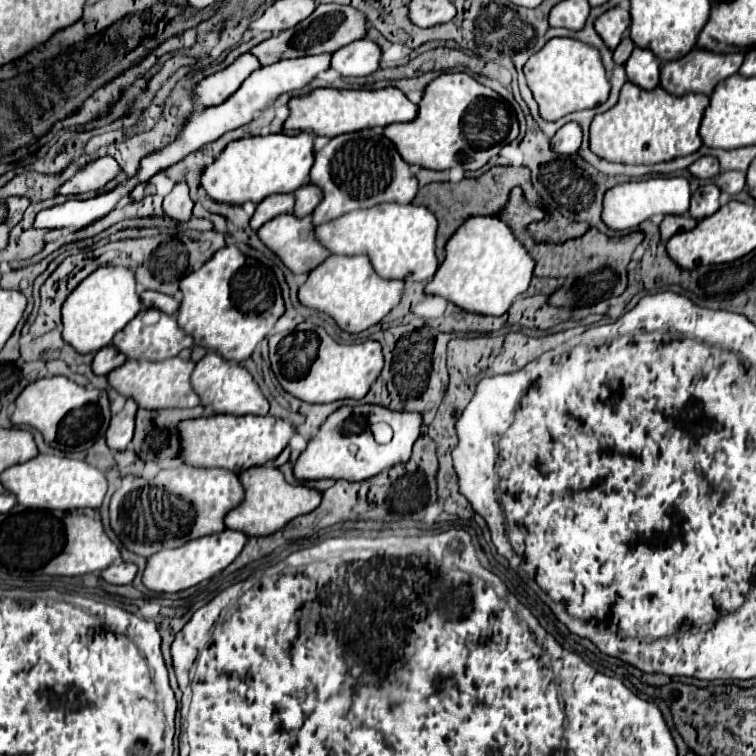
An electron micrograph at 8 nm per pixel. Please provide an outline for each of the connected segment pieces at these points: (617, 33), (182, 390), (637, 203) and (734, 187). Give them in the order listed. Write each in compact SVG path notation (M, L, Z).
M610 8L594 24L594 28L598 30L598 36L602 38L602 42L606 42L606 46L610 46L610 50L614 50L620 44L622 32L628 26L630 26L630 14L628 10L622 10L622 8Z
M170 358L162 362L148 362L148 360L126 360L120 368L112 370L106 378L108 384L122 394L124 398L132 398L138 402L138 408L146 410L160 410L160 408L194 408L200 404L200 398L194 394L190 386L190 374L194 370L192 360Z
M672 176L672 178L650 178L650 180L640 180L640 182L624 182L618 184L604 194L602 202L602 222L606 222L608 228L612 230L624 230L638 226L640 222L648 220L654 214L686 214L690 206L690 186L688 180L682 176Z
M722 172L722 174L718 174L714 184L722 192L734 196L734 194L738 194L746 186L746 174L744 172Z

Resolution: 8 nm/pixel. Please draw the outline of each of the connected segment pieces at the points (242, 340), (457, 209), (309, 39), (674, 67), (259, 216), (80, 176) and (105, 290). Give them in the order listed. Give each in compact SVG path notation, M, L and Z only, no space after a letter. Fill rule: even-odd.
M234 246L218 250L200 270L182 278L180 292L184 296L178 308L178 326L194 338L196 346L222 354L232 364L250 358L256 344L284 314L280 286L272 270L246 258Z
M494 166L488 172L484 172L480 178L464 178L460 182L434 182L434 184L426 184L418 190L416 198L412 204L416 206L424 206L428 208L436 218L438 218L438 238L436 238L436 254L438 260L444 260L444 244L448 242L448 238L456 232L456 228L470 216L494 216L498 214L506 200L508 200L508 192L520 186L524 190L524 196L528 202L532 202L532 198L536 200L536 194L532 192L532 184L530 184L530 170L528 168L516 168L516 166Z
M320 4L306 20L302 20L298 26L284 30L262 44L254 46L250 52L262 62L262 66L274 64L284 58L300 58L300 56L312 56L322 52L336 52L342 46L364 38L368 32L368 20L360 14L360 10L346 6L346 4Z
M690 50L690 54L686 54L684 58L678 60L670 60L662 66L660 70L660 86L666 88L666 92L674 94L674 96L682 96L688 92L702 92L702 94L712 94L714 86L736 74L738 68L742 66L744 56L742 54L714 54L714 52L706 52L706 50Z
M270 194L270 198L264 198L258 206L254 216L250 218L250 228L258 230L264 222L280 216L280 214L292 214L294 210L294 196L292 194Z
M102 156L86 164L80 172L76 172L64 186L58 188L58 194L70 196L70 194L84 194L84 192L96 192L104 188L112 178L120 174L120 166L112 156Z
M104 266L94 270L62 304L62 340L68 342L78 354L94 354L108 346L114 334L140 312L142 304L134 286L134 274L128 268Z

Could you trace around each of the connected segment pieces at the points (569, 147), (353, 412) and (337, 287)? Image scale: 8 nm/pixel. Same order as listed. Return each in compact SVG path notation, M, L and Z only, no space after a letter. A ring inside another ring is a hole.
M576 122L564 124L552 138L550 138L550 146L556 154L576 154L582 142L582 130Z
M360 404L360 406L342 406L336 412L332 412L326 422L320 426L318 434L310 438L306 450L298 456L292 472L298 480L322 480L322 478L334 478L334 480L348 480L348 482L360 482L368 480L376 474L380 474L386 468L392 468L394 464L408 462L412 444L416 442L420 434L420 422L422 416L416 412L394 412L376 404ZM370 422L386 422L394 430L394 438L380 446L374 442L368 426Z
M332 256L308 274L306 282L298 288L298 300L306 308L332 316L340 330L354 334L378 324L400 302L402 292L404 282L382 280L374 274L374 268L366 256Z

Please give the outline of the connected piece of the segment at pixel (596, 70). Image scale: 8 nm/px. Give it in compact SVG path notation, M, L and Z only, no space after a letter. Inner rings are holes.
M552 38L546 42L546 46L524 64L524 76L534 100L538 102L540 116L550 122L576 110L594 108L606 102L610 94L610 82L598 50L572 38Z

